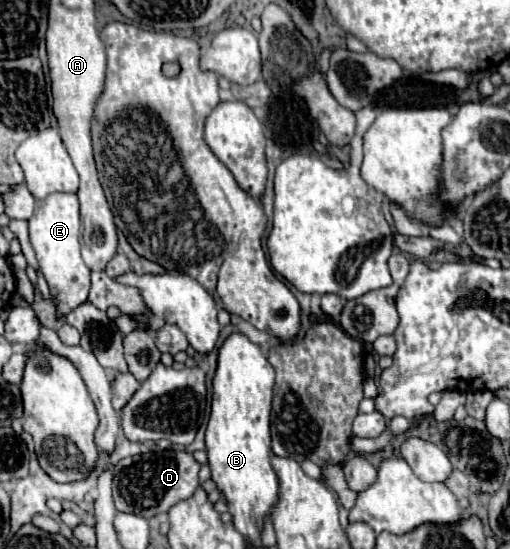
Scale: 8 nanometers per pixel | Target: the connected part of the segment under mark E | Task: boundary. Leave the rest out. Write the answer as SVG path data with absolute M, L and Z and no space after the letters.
M52 193L46 199L36 201L34 215L30 217L30 243L38 259L38 267L48 281L50 293L58 299L58 315L66 315L74 307L86 301L90 289L90 269L86 267L80 255L80 211L78 211L78 197L72 193Z

